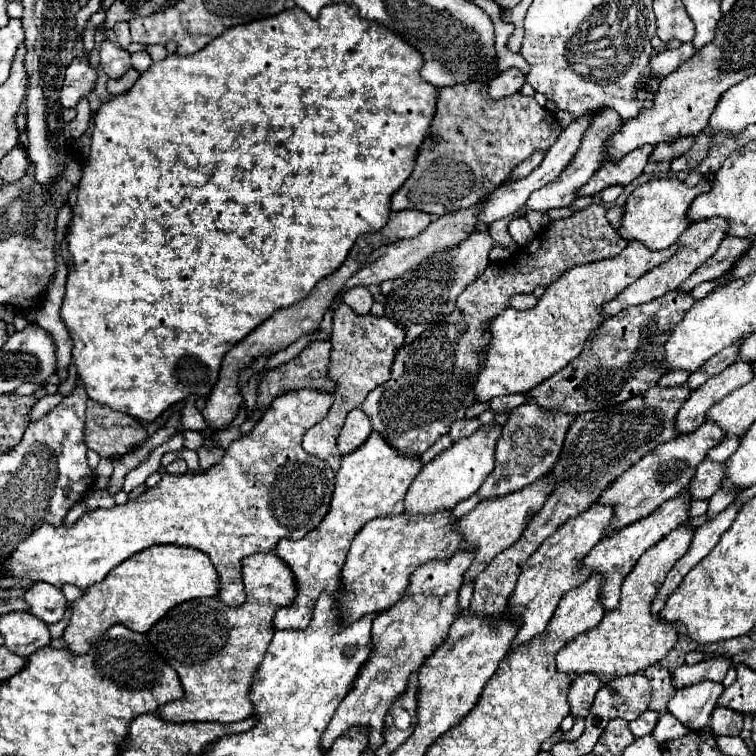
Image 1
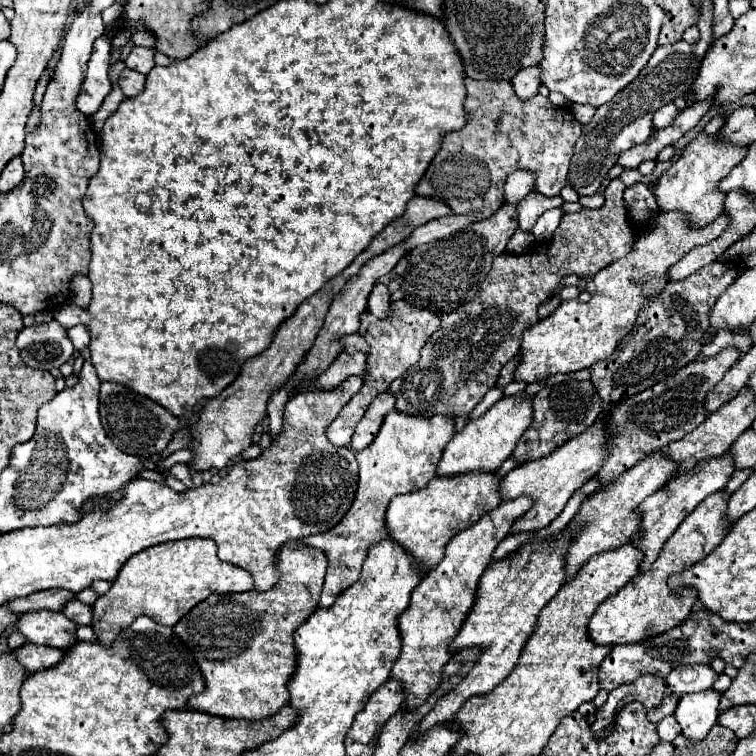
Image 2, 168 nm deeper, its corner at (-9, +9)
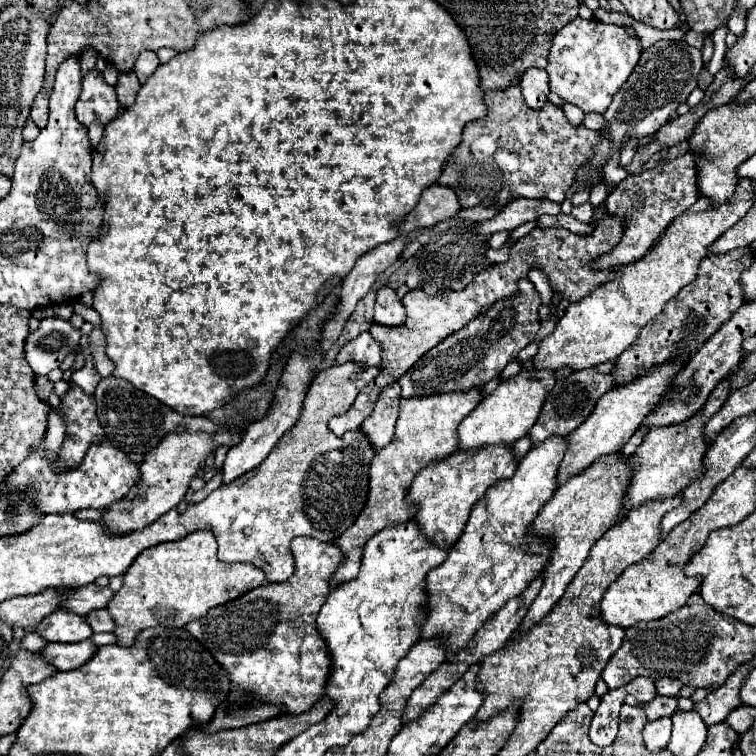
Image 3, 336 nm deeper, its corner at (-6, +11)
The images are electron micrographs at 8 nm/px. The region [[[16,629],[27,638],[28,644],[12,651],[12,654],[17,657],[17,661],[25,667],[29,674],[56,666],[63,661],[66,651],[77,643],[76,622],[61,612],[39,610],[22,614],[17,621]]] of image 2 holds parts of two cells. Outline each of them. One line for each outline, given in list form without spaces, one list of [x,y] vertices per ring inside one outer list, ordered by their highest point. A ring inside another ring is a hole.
[[[39,610],[20,615],[16,624],[28,643],[71,649],[77,643],[77,624],[61,612]]]
[[[28,643],[18,650],[12,651],[12,654],[17,657],[17,661],[25,667],[29,674],[33,674],[33,672],[39,672],[39,670],[52,668],[59,664],[63,661],[66,651],[66,649]]]

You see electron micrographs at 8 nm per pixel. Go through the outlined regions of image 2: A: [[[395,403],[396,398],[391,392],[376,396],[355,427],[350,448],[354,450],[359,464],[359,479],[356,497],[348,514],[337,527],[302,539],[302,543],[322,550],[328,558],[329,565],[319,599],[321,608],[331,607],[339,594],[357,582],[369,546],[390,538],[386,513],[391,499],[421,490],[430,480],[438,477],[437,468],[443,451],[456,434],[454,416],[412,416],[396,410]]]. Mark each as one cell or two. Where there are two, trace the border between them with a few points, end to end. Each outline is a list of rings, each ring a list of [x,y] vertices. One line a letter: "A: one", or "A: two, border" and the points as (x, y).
A: two, border (394, 409), (384, 417), (380, 429), (374, 438), (362, 449), (354, 451)

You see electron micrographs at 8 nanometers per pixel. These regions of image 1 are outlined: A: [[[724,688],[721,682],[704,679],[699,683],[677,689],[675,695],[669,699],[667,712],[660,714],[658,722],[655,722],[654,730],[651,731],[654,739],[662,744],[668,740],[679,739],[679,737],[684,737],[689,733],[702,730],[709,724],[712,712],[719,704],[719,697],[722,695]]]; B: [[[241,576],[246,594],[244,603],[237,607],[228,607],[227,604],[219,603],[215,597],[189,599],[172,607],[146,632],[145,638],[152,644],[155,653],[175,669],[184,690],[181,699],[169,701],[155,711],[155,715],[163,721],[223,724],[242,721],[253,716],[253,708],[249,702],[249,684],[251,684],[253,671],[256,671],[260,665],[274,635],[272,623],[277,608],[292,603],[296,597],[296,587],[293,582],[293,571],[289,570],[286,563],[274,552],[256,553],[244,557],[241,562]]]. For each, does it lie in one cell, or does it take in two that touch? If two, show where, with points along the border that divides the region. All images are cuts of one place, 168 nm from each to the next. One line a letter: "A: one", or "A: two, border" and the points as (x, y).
A: two, border (667, 712), (683, 722), (692, 731)
B: one

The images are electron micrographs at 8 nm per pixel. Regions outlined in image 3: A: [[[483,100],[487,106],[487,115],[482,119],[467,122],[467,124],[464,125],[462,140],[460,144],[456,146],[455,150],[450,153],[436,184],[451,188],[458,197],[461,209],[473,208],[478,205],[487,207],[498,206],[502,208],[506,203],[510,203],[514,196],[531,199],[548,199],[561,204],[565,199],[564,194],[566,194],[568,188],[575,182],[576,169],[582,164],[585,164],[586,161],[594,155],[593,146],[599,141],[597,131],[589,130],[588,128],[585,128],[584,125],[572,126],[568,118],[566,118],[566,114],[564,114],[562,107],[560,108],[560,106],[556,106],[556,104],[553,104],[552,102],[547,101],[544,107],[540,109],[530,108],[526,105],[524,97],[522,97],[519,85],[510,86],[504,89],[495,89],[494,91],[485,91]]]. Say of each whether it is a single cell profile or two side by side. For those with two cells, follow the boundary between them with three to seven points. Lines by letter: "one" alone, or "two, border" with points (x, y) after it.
A: one

